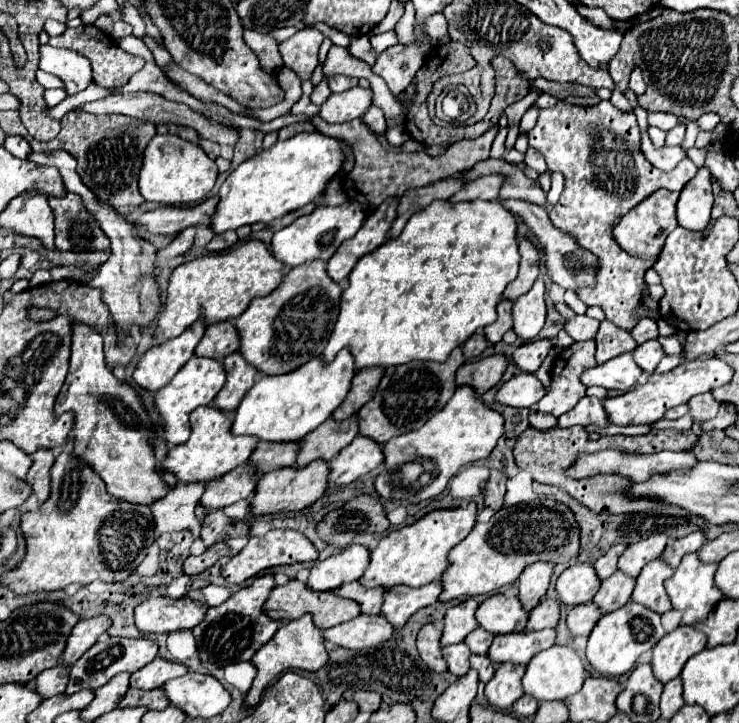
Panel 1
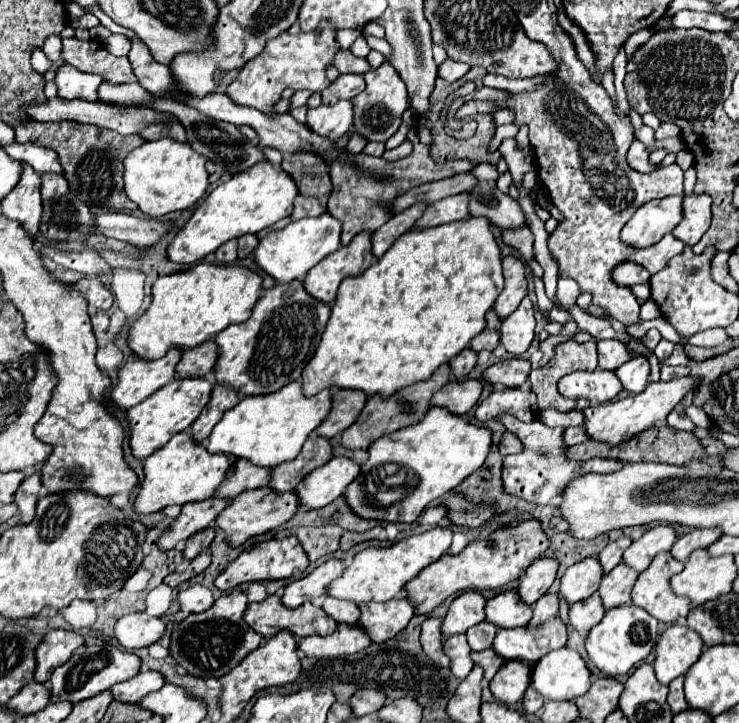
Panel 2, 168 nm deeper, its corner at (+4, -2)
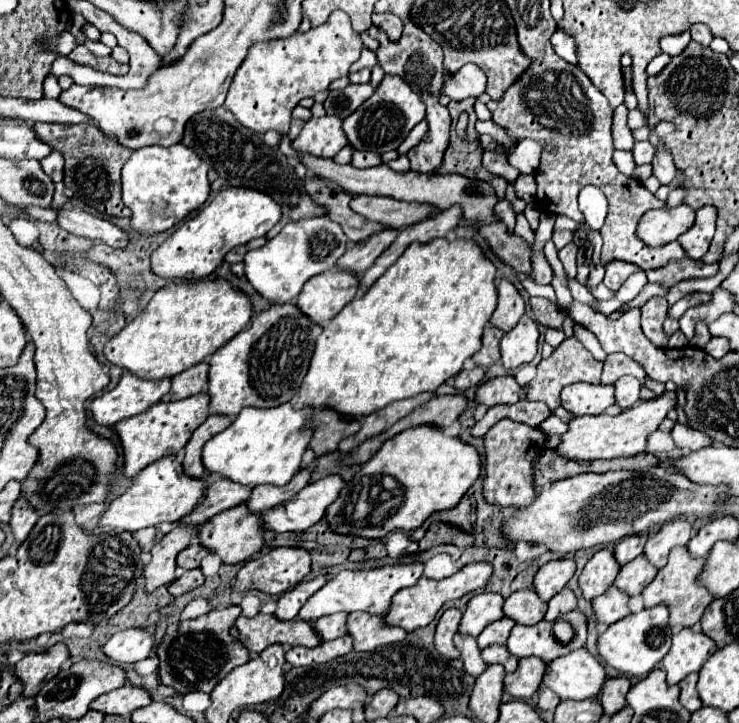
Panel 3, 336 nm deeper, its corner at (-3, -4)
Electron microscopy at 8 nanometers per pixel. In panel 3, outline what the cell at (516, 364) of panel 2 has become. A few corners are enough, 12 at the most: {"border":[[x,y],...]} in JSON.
{"border":[[513,377],[483,383],[475,401],[485,407],[513,405],[521,387]]}

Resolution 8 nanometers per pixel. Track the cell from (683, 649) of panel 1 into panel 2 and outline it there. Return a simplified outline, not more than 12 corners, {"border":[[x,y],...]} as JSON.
{"border":[[668,627],[656,643],[654,671],[668,685],[700,657],[696,631]]}

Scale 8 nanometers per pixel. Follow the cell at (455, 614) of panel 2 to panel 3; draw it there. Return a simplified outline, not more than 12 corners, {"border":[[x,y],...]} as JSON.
{"border":[[475,595],[459,633],[477,637],[503,617],[503,595]]}

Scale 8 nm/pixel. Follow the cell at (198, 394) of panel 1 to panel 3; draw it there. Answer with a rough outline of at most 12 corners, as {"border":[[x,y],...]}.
{"border":[[207,395],[155,403],[113,425],[123,475],[177,455],[209,417]]}

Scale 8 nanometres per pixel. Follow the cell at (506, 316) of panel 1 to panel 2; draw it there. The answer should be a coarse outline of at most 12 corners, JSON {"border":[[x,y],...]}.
{"border":[[486,313],[486,329],[470,343],[476,353],[500,343],[500,317]]}

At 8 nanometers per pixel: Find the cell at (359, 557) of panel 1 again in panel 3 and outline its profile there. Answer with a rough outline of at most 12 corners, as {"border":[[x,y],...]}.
{"border":[[325,575],[303,581],[277,601],[279,621],[295,619],[305,601],[323,587]]}

